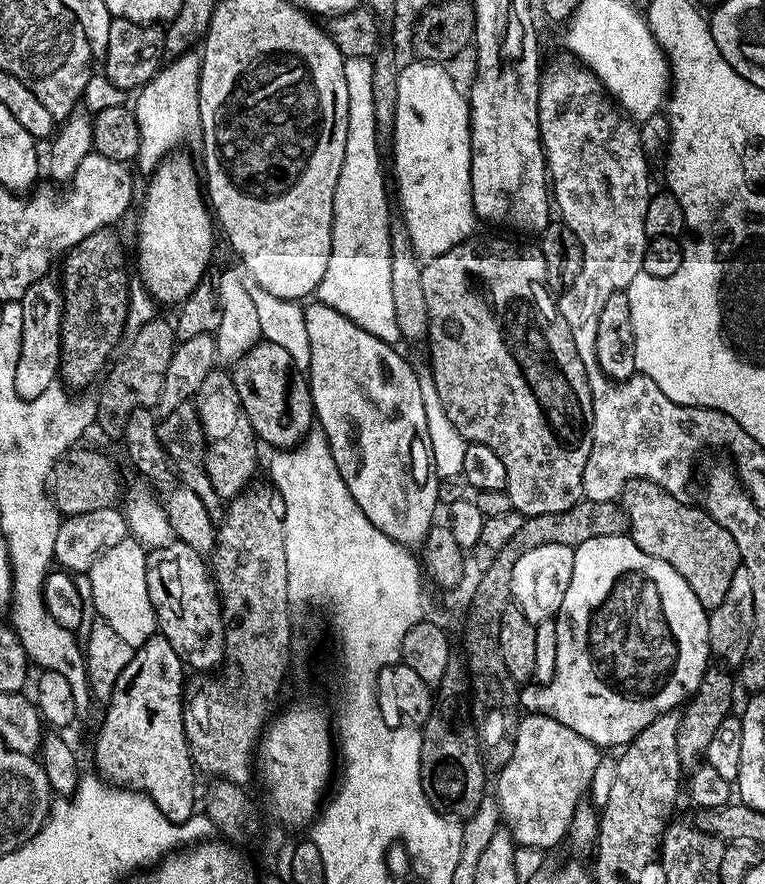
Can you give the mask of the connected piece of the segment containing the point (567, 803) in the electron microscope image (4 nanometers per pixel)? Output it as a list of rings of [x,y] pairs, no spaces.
[[[528,714],[518,726],[514,742],[514,754],[506,766],[499,769],[494,799],[499,804],[499,819],[503,827],[517,845],[522,848],[549,850],[560,844],[571,833],[572,819],[576,809],[581,807],[580,795],[588,788],[588,783],[596,776],[596,767],[600,764],[601,749],[586,738],[574,734],[570,726],[562,726],[553,716]]]

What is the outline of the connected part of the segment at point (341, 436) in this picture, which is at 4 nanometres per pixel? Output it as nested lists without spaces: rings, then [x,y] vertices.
[[[317,300],[309,301],[304,307],[304,322],[310,346],[311,362],[307,369],[307,381],[311,390],[313,413],[317,420],[319,429],[327,438],[331,453],[334,457],[335,465],[338,466],[339,476],[342,477],[344,485],[350,490],[351,497],[355,504],[366,514],[366,518],[374,523],[374,526],[390,537],[392,541],[407,548],[419,547],[428,534],[430,528],[435,523],[434,514],[439,507],[438,494],[440,490],[440,478],[436,474],[435,464],[432,456],[432,443],[429,440],[429,430],[427,429],[426,410],[422,401],[420,376],[415,372],[413,366],[396,350],[393,345],[386,343],[380,338],[374,337],[368,331],[362,330],[360,326],[345,315],[338,313],[333,307],[326,306]]]

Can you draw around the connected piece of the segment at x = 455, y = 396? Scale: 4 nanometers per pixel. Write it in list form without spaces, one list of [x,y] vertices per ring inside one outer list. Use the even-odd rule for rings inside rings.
[[[496,236],[476,239],[464,240],[421,267],[422,298],[426,298],[428,315],[426,347],[432,351],[430,375],[438,390],[438,398],[442,398],[446,418],[454,422],[454,430],[458,430],[458,434],[462,434],[465,441],[490,446],[490,450],[494,450],[494,454],[502,458],[502,466],[506,466],[506,491],[512,503],[512,511],[519,512],[525,518],[538,514],[558,514],[579,504],[584,496],[582,474],[586,470],[586,462],[592,449],[592,395],[586,378],[586,366],[582,366],[582,358],[578,358],[578,350],[574,347],[574,334],[570,334],[570,326],[566,326],[566,318],[562,318],[557,297],[553,289],[548,287],[546,258],[539,247],[535,243],[515,244],[512,240],[499,240]]]

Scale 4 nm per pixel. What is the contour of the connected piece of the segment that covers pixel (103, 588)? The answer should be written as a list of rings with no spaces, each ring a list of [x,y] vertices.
[[[129,536],[106,550],[96,559],[88,571],[90,602],[101,619],[123,639],[132,649],[140,648],[149,637],[157,633],[156,611],[150,602],[149,586],[146,582],[148,569],[147,549]]]

